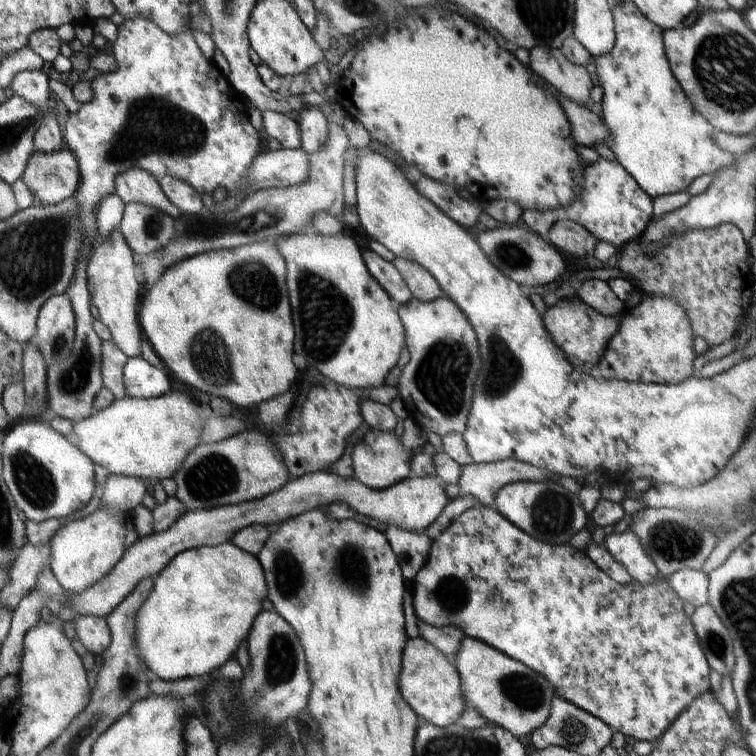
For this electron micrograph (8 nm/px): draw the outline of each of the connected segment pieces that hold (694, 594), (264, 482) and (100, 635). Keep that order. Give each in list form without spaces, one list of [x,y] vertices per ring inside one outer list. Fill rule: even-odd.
[[[682,569],[672,573],[668,581],[678,598],[694,606],[709,604],[709,578],[704,571]]]
[[[246,429],[215,443],[202,442],[185,458],[181,469],[173,476],[173,479],[178,487],[175,497],[184,504],[188,511],[193,511],[264,498],[279,491],[290,480],[290,476],[283,456],[273,440],[258,430]]]
[[[78,615],[73,622],[80,642],[90,653],[99,657],[108,650],[111,632],[105,618]]]

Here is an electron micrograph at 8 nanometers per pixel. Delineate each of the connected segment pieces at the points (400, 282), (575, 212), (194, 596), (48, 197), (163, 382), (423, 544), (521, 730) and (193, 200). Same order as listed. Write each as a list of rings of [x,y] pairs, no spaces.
[[[366,249],[361,255],[368,272],[384,288],[392,300],[404,304],[413,298],[403,276],[391,262],[378,257],[378,254],[370,249]]]
[[[602,157],[584,168],[583,177],[583,191],[571,205],[564,208],[563,216],[584,226],[598,241],[612,243],[619,250],[629,242],[638,240],[653,218],[653,198],[620,163],[610,162]]]
[[[227,542],[215,547],[200,547],[190,549],[177,554],[169,563],[154,577],[154,586],[152,592],[144,604],[137,612],[137,621],[135,626],[135,641],[141,656],[141,661],[152,672],[153,678],[163,678],[164,680],[180,680],[182,678],[201,678],[204,674],[214,674],[216,670],[228,660],[235,658],[242,640],[247,640],[254,619],[262,611],[262,602],[267,598],[268,587],[265,581],[265,574],[262,565],[257,559],[257,555],[250,554],[240,547]]]
[[[63,149],[50,154],[34,152],[22,173],[32,194],[45,205],[55,205],[74,196],[80,177],[74,153]]]
[[[143,357],[129,358],[123,368],[126,397],[149,399],[164,396],[172,386],[165,371],[150,365]]]
[[[389,526],[384,530],[385,539],[392,547],[406,582],[412,582],[426,564],[432,539],[424,533],[410,532]]]
[[[465,636],[460,650],[451,659],[461,676],[461,689],[467,704],[472,705],[486,720],[522,738],[540,728],[550,714],[555,690],[541,674],[508,656],[501,650]]]
[[[170,175],[157,179],[162,192],[172,204],[175,204],[182,213],[198,214],[206,210],[202,203],[201,194],[197,193],[187,182]]]

